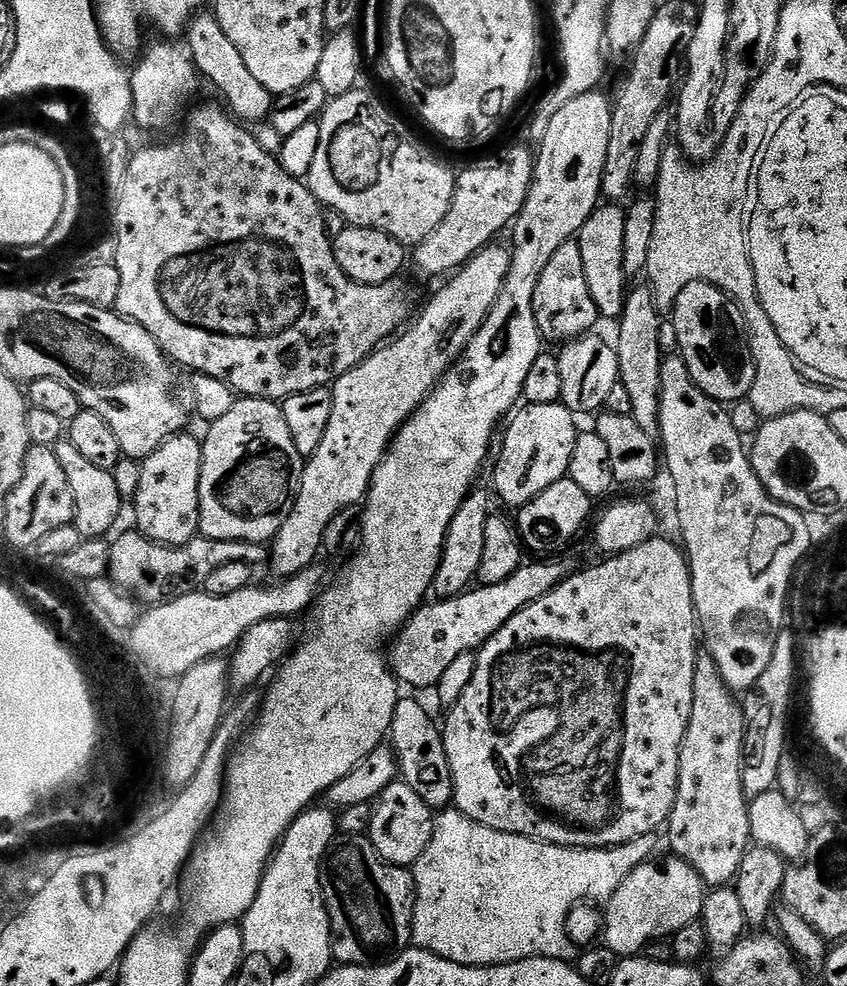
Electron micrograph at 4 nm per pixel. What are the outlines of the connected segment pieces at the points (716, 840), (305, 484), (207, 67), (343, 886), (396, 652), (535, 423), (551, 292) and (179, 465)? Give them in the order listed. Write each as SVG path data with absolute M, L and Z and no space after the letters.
M706 650L697 651L694 674L694 706L690 710L690 722L682 738L680 751L680 785L674 802L674 810L668 816L666 833L671 855L684 860L708 886L728 886L740 873L742 858L748 853L752 835L748 817L748 800L742 786L744 765L744 709L738 703L732 689L724 684L722 674L714 658Z
M493 242L477 252L447 281L449 284L445 288L438 289L429 298L420 317L418 312L399 335L381 344L362 363L354 366L354 370L342 374L331 385L332 413L326 426L326 434L322 434L318 450L314 450L314 454L307 457L303 465L292 513L285 518L276 537L270 541L270 565L272 564L272 572L276 575L273 577L297 576L302 570L313 567L317 563L316 551L319 553L322 548L322 534L326 534L326 526L330 526L330 518L340 512L355 509L355 504L357 507L367 496L372 474L388 451L393 436L412 417L416 407L435 390L436 383L447 374L453 362L463 354L470 338L474 338L474 334L482 326L486 314L492 309L506 282L511 257L511 251L505 245L503 248L500 242Z
M208 10L197 12L186 25L187 36L186 51L192 57L197 73L203 79L205 76L220 91L219 99L226 105L227 111L237 121L248 126L253 126L252 124L258 123L259 120L267 121L272 114L273 93L268 92L266 86L262 86L262 82L258 82L258 78L250 74L250 70L246 70L242 54L238 54L234 42L226 38L226 30L222 30L216 15Z
M341 835L326 850L320 881L328 917L332 923L332 955L341 965L375 966L400 955L412 944L412 915L416 905L416 881L407 867L388 864L376 853L367 835Z
M572 556L552 559L556 558L536 558L533 564L521 563L517 572L502 582L472 586L458 596L436 598L433 604L428 602L417 608L390 644L390 667L397 681L412 688L435 689L458 654L483 648L491 636L498 634L498 630L514 618L514 614L550 594L550 590L577 571L578 564Z
M561 402L546 406L524 404L507 421L508 429L500 444L500 457L492 472L492 484L496 487L497 494L513 510L523 508L531 500L538 498L538 494L542 494L546 486L554 486L554 482L567 477L570 454L574 454L574 442L578 435L576 420L574 413Z
M575 239L567 240L551 256L546 270L538 278L538 290L534 290L534 322L538 322L538 330L545 341L553 340L556 346L569 340L578 340L591 333L596 320L601 319L600 311L594 306L594 298L590 298L590 286L586 286L586 270L582 270L582 250Z
M177 434L160 444L145 456L140 464L138 488L134 497L136 503L135 527L144 536L159 544L169 544L175 548L190 542L200 530L200 459L204 457L201 441L192 436Z

